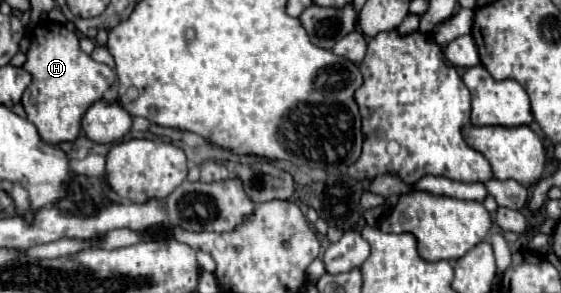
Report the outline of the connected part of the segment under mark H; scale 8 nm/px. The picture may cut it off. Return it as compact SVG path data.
M47 21L47 27L37 25L33 29L23 69L33 75L33 83L25 91L21 103L27 111L27 119L37 127L39 137L49 145L75 141L81 133L81 119L85 111L95 101L103 99L103 93L117 79L111 67L93 61L91 55L81 51L79 37L73 31L53 21Z

